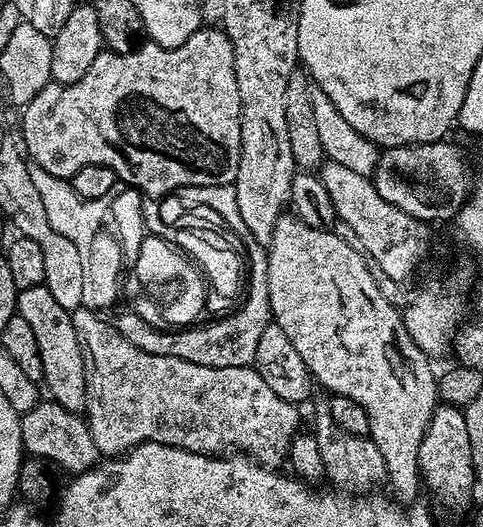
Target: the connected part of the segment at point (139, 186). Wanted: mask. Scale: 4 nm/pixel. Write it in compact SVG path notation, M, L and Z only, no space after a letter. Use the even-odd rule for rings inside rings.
M202 28L186 40L186 44L178 44L178 48L166 48L157 46L155 42L148 40L137 45L126 54L114 54L101 52L98 60L90 64L90 72L78 80L78 84L58 84L49 82L34 100L30 100L27 106L23 107L24 119L20 122L19 133L22 135L22 146L27 157L35 165L41 166L50 176L72 179L78 168L86 168L86 164L102 164L115 172L117 179L125 187L140 191L141 195L147 196L152 190L160 190L165 196L179 192L184 186L231 186L238 176L238 160L240 159L240 145L242 144L242 108L238 96L238 76L234 76L234 48L230 40L224 35L223 29L208 30Z

